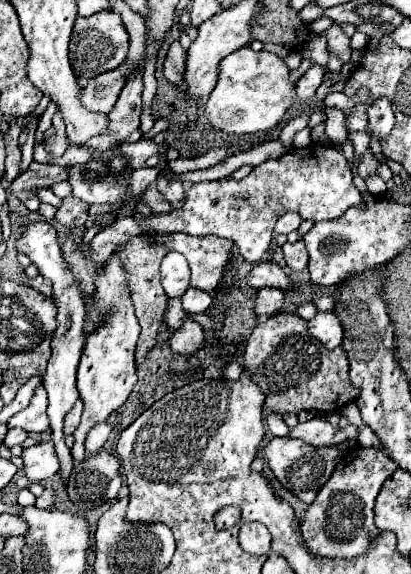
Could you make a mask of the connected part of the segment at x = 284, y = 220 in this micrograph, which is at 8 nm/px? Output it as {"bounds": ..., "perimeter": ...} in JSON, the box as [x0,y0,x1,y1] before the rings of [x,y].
{"bounds":[274,213,302,235],"perimeter":[[[284,213],[284,215],[278,219],[274,231],[276,231],[276,233],[284,233],[284,235],[288,235],[288,233],[296,231],[296,229],[300,227],[300,223],[302,223],[300,215],[296,215],[296,213]]]}

